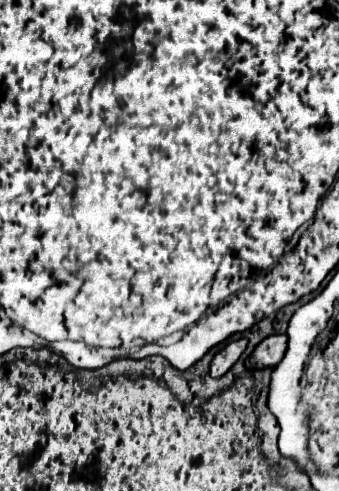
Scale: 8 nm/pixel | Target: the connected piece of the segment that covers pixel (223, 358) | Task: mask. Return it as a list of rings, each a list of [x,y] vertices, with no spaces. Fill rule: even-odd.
[[[238,338],[238,340],[230,340],[228,344],[224,344],[212,358],[210,362],[210,374],[214,378],[220,378],[222,374],[226,374],[230,370],[230,366],[240,358],[240,354],[244,352],[248,340],[246,338]]]

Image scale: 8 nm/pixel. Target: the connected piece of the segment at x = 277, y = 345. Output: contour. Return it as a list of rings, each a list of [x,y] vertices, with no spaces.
[[[272,334],[268,338],[264,338],[254,352],[248,356],[246,366],[250,370],[258,370],[258,368],[272,368],[276,362],[280,362],[284,358],[286,352],[286,334]]]

